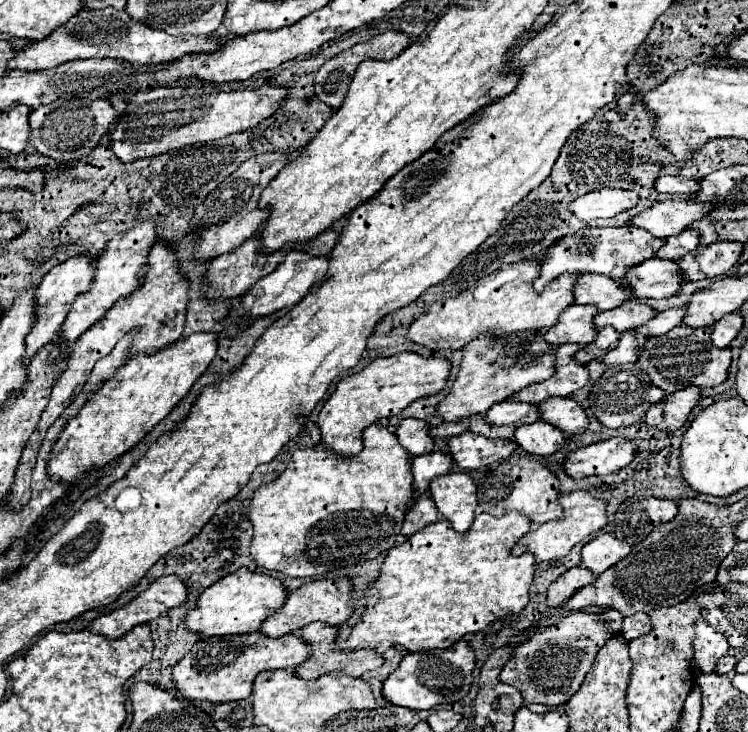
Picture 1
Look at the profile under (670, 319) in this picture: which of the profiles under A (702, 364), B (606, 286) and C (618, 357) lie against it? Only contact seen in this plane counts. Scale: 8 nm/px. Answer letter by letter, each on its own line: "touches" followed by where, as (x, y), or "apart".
A: touches (665, 333)
B: apart
C: touches (640, 334)

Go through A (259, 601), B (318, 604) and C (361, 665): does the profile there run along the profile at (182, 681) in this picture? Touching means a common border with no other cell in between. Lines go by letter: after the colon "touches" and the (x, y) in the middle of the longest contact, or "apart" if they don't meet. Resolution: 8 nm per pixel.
A: touches (229, 635)
B: touches (276, 636)
C: touches (306, 645)

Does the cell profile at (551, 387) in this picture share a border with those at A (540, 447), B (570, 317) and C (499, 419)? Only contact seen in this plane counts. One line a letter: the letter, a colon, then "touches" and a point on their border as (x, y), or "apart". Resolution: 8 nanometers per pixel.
A: apart
B: touches (568, 342)
C: touches (521, 401)

